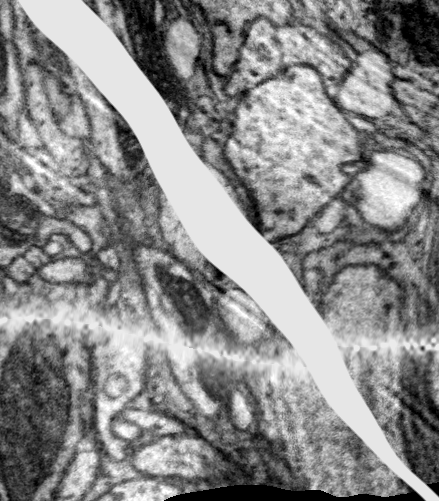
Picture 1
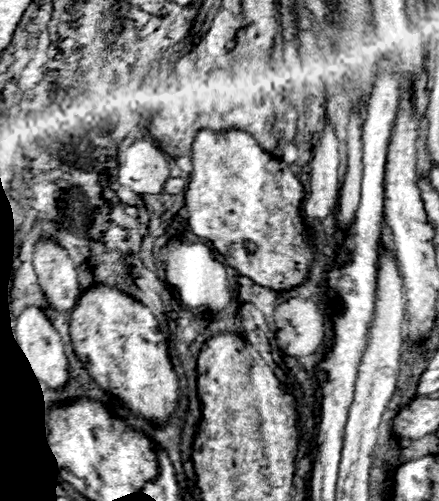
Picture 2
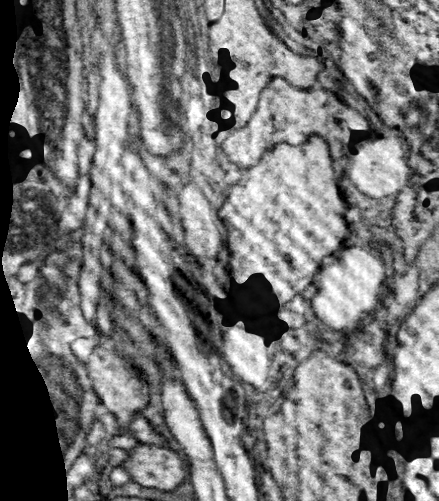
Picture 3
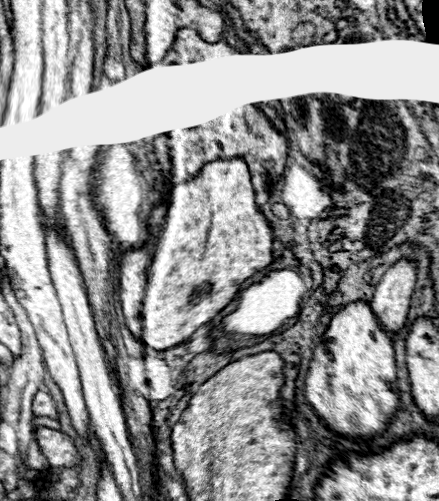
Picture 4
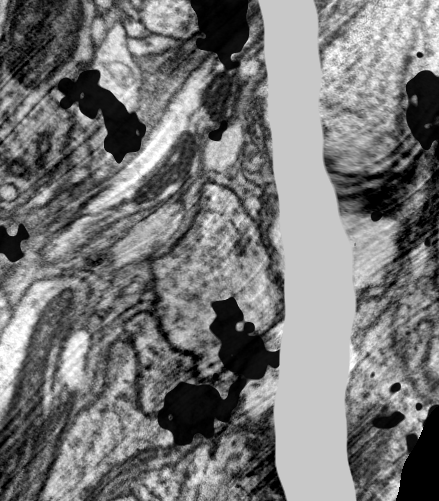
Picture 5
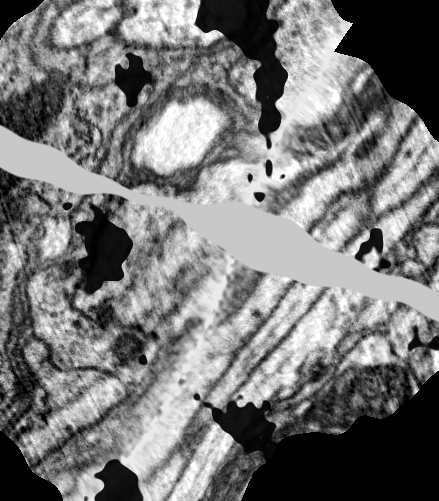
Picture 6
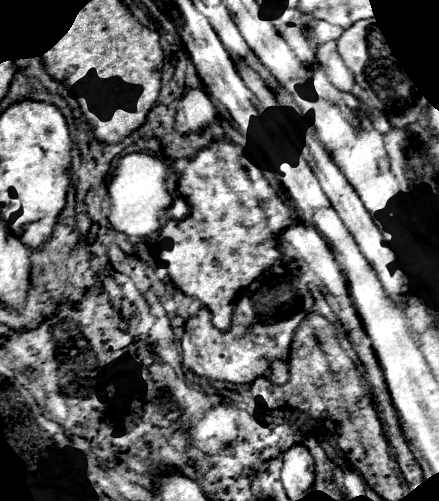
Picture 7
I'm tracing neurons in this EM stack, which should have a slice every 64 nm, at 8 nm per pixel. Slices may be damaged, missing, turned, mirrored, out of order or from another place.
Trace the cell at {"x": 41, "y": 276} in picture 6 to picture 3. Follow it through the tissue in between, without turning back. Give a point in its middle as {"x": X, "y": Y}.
{"x": 284, "y": 114}

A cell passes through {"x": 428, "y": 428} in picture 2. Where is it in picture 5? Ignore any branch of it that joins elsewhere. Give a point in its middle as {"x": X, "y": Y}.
{"x": 182, "y": 17}

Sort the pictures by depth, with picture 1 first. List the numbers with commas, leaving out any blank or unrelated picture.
1, 5, 3, 2, 4, 6, 7

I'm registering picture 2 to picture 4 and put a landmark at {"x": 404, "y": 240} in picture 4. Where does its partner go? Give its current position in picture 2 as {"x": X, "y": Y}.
{"x": 55, "y": 231}

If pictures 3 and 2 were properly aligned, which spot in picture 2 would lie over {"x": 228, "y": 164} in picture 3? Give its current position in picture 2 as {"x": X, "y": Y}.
{"x": 288, "y": 134}

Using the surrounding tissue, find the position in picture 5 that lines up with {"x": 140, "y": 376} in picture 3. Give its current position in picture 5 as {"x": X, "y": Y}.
{"x": 121, "y": 91}

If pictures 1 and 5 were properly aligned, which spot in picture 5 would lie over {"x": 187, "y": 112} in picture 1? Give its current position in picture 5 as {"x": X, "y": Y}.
{"x": 95, "y": 299}

